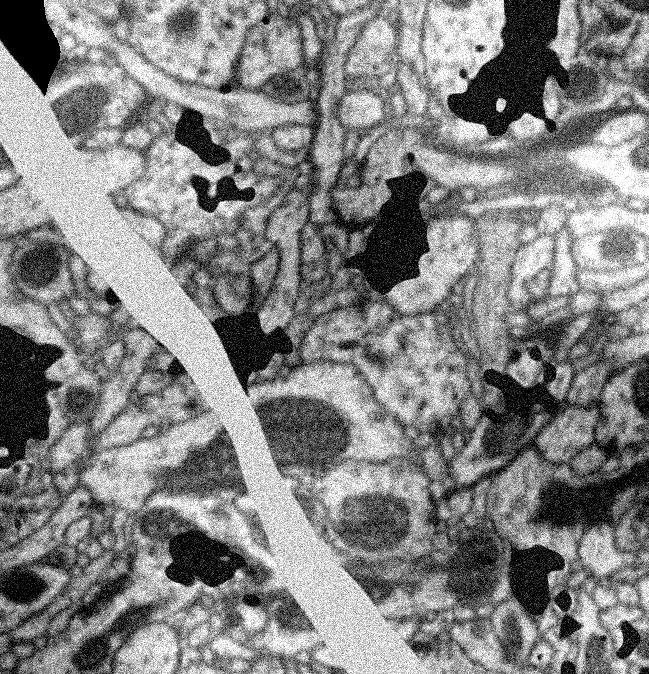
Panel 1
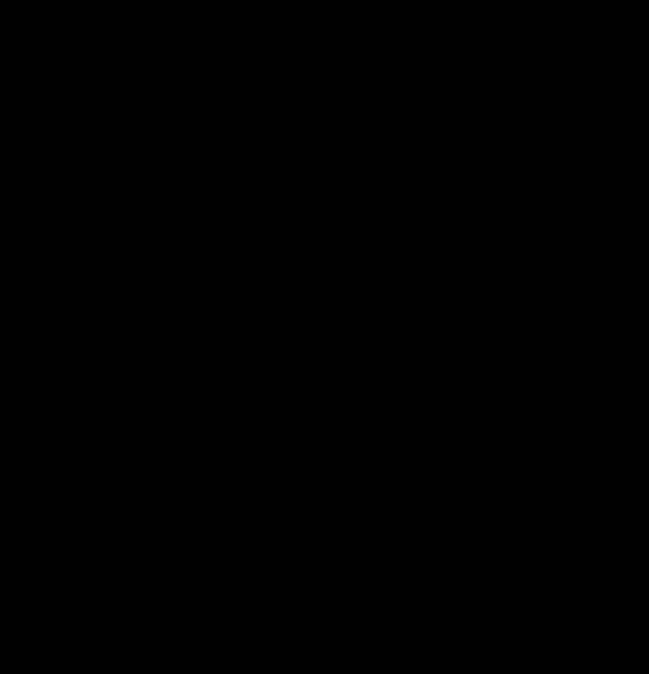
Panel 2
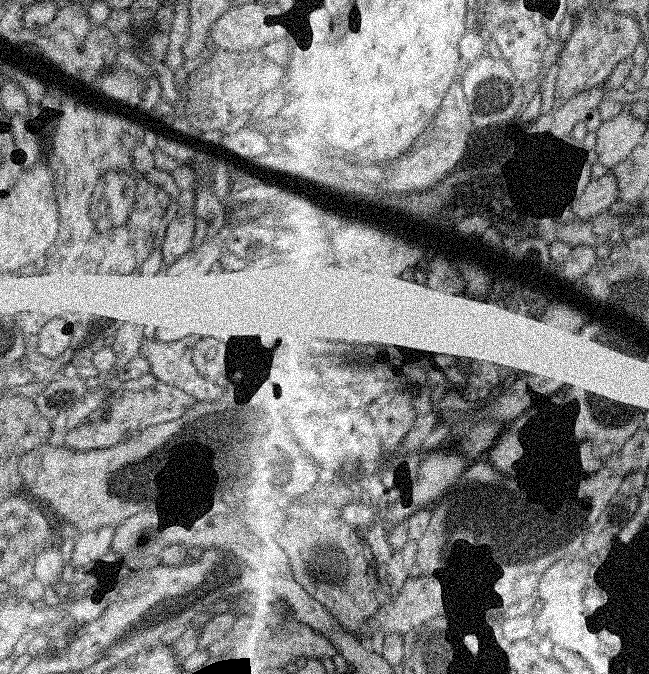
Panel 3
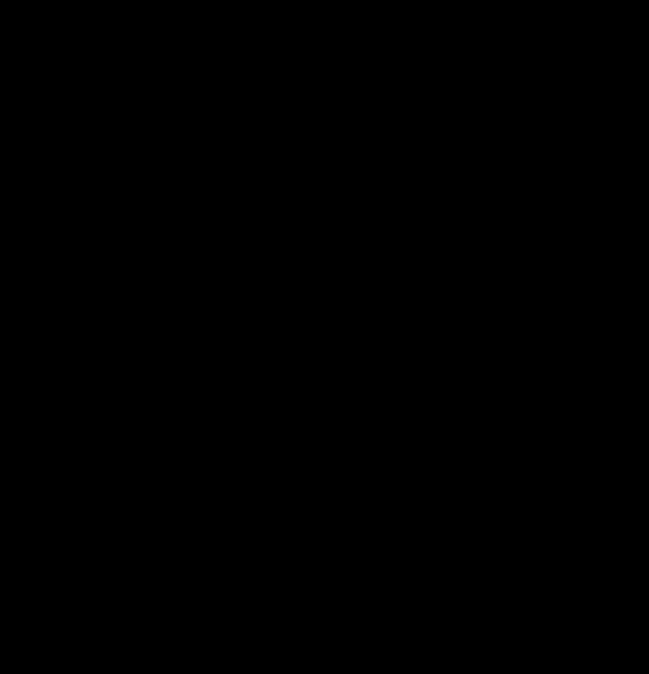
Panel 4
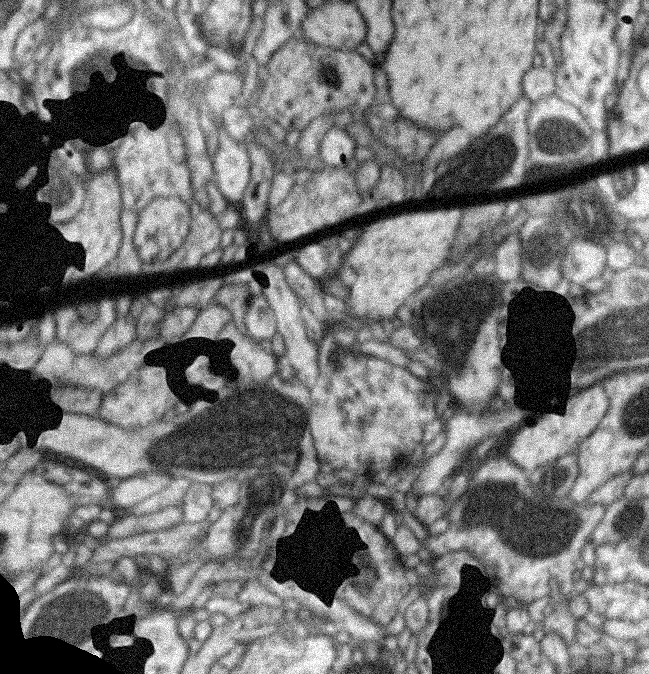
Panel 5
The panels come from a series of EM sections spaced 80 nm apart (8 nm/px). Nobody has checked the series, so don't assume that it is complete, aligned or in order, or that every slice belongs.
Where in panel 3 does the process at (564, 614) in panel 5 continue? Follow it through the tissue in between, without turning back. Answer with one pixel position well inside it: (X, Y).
(562, 586)

